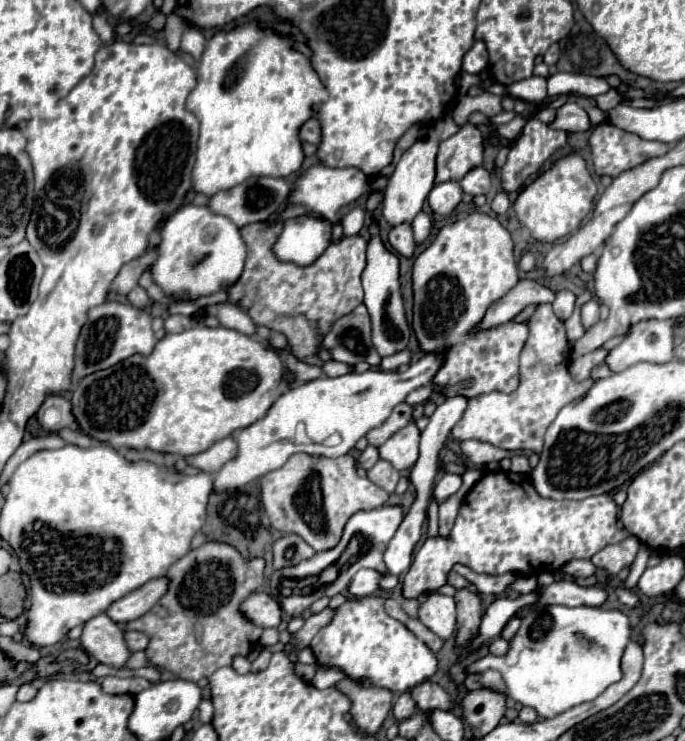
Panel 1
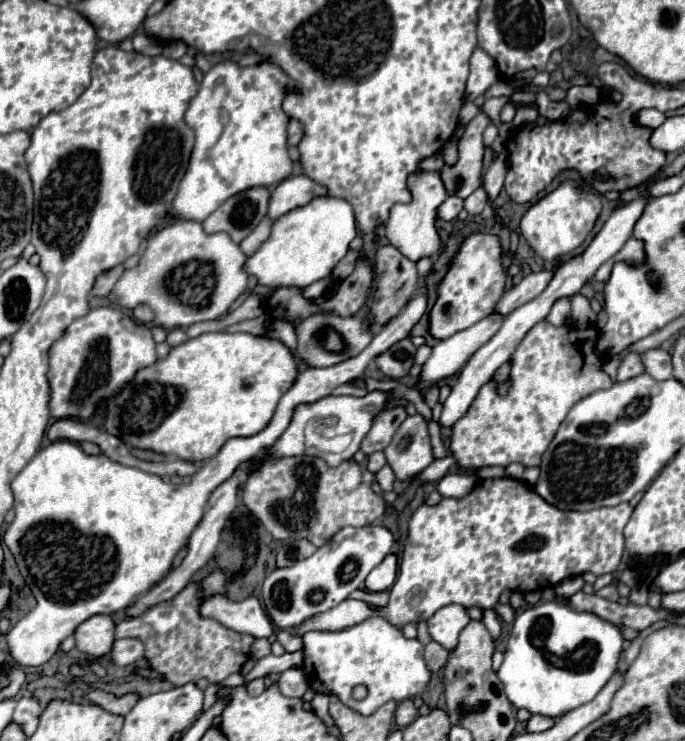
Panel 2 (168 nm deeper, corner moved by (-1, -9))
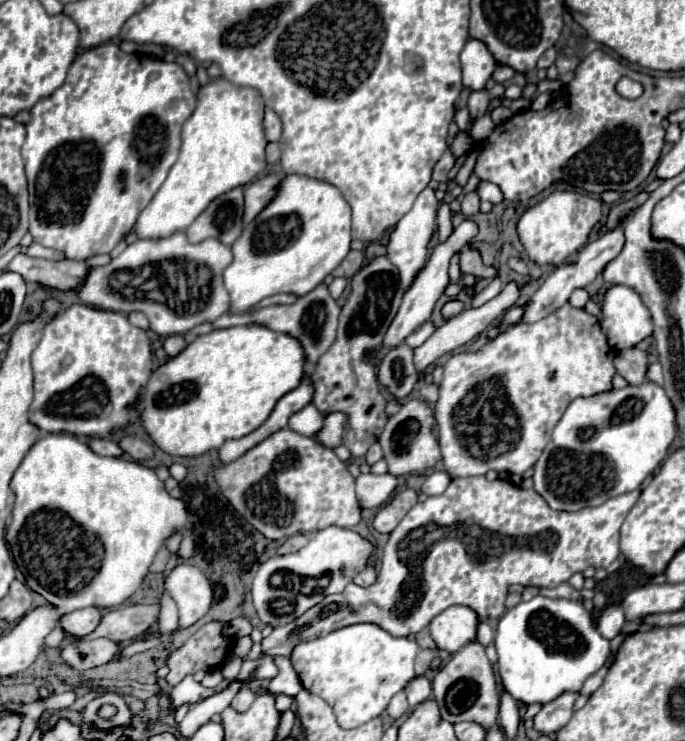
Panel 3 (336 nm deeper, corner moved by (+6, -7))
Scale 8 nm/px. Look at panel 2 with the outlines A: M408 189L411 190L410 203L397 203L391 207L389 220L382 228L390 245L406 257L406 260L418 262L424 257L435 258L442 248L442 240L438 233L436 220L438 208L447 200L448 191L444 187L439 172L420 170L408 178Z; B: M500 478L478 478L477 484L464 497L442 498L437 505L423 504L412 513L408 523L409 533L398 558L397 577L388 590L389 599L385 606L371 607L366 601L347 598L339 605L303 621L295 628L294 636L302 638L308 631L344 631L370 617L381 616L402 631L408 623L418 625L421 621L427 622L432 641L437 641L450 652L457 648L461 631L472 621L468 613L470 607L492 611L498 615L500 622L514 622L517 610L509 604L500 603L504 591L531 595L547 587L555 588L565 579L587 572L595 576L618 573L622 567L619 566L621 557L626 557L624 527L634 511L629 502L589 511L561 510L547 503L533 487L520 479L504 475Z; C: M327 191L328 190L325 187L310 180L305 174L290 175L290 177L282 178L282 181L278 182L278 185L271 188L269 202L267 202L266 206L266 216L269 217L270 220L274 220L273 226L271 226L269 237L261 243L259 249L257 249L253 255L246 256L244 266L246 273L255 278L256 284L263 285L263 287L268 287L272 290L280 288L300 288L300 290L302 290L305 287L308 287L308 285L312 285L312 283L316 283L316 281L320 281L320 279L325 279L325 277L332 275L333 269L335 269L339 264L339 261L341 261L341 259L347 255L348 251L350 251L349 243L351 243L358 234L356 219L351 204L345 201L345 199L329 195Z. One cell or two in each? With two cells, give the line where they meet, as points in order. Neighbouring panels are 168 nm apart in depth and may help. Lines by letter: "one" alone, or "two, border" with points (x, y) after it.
A: one
B: two, border (467, 608), (462, 603), (446, 604), (425, 621)
C: two, border (328, 194), (313, 196), (305, 204), (291, 208), (273, 219)

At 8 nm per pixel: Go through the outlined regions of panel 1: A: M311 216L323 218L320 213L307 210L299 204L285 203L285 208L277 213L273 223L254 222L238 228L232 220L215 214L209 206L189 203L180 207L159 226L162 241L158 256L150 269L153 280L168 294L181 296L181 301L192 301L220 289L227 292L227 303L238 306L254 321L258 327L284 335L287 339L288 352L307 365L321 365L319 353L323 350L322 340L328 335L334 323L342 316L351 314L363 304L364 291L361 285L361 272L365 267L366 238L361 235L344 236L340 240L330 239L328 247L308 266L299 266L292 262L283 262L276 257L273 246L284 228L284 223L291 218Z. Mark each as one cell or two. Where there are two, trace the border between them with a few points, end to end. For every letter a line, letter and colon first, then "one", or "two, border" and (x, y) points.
A: two, border (239, 229), (246, 248), (243, 269), (234, 281), (222, 288)

